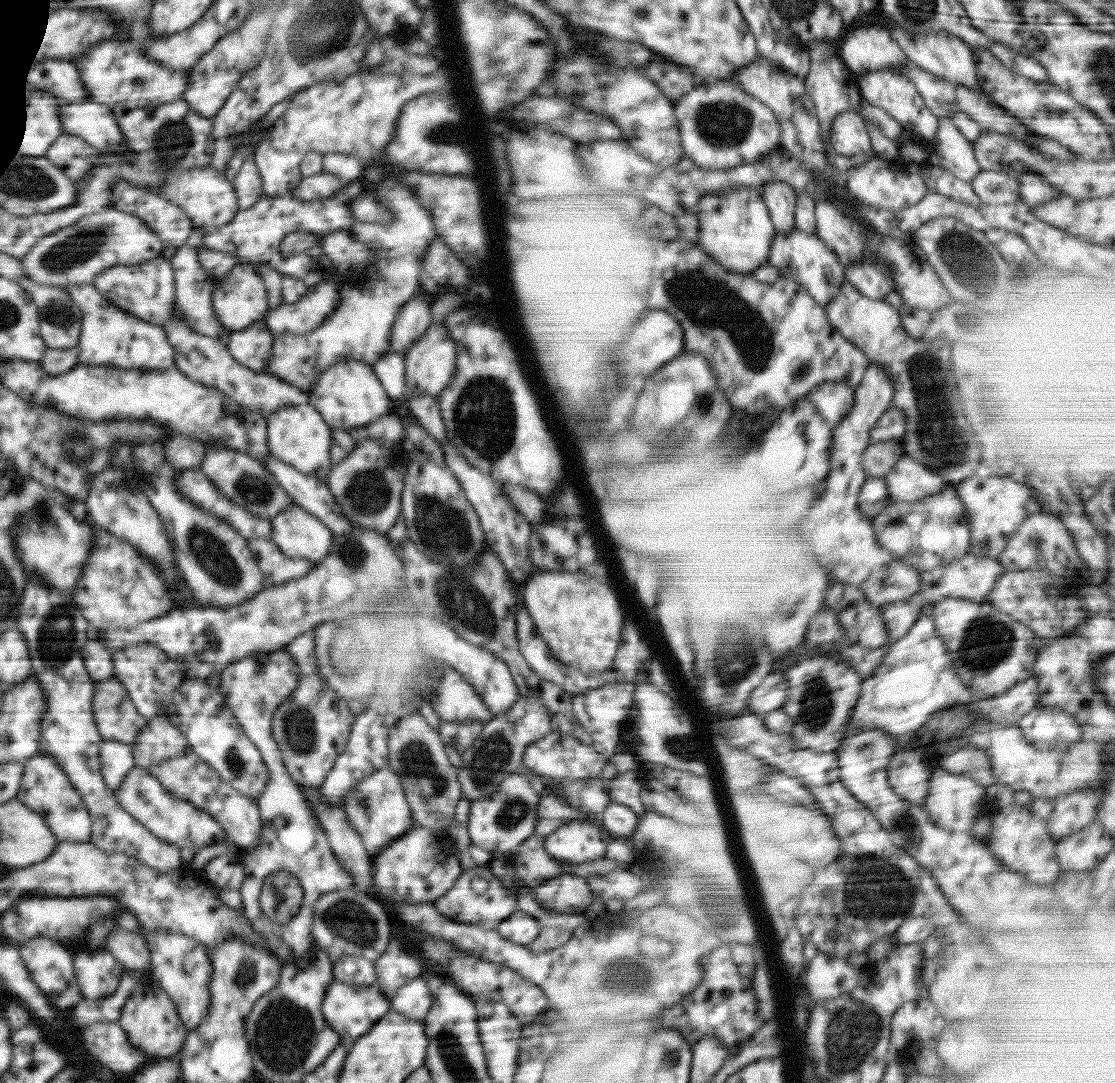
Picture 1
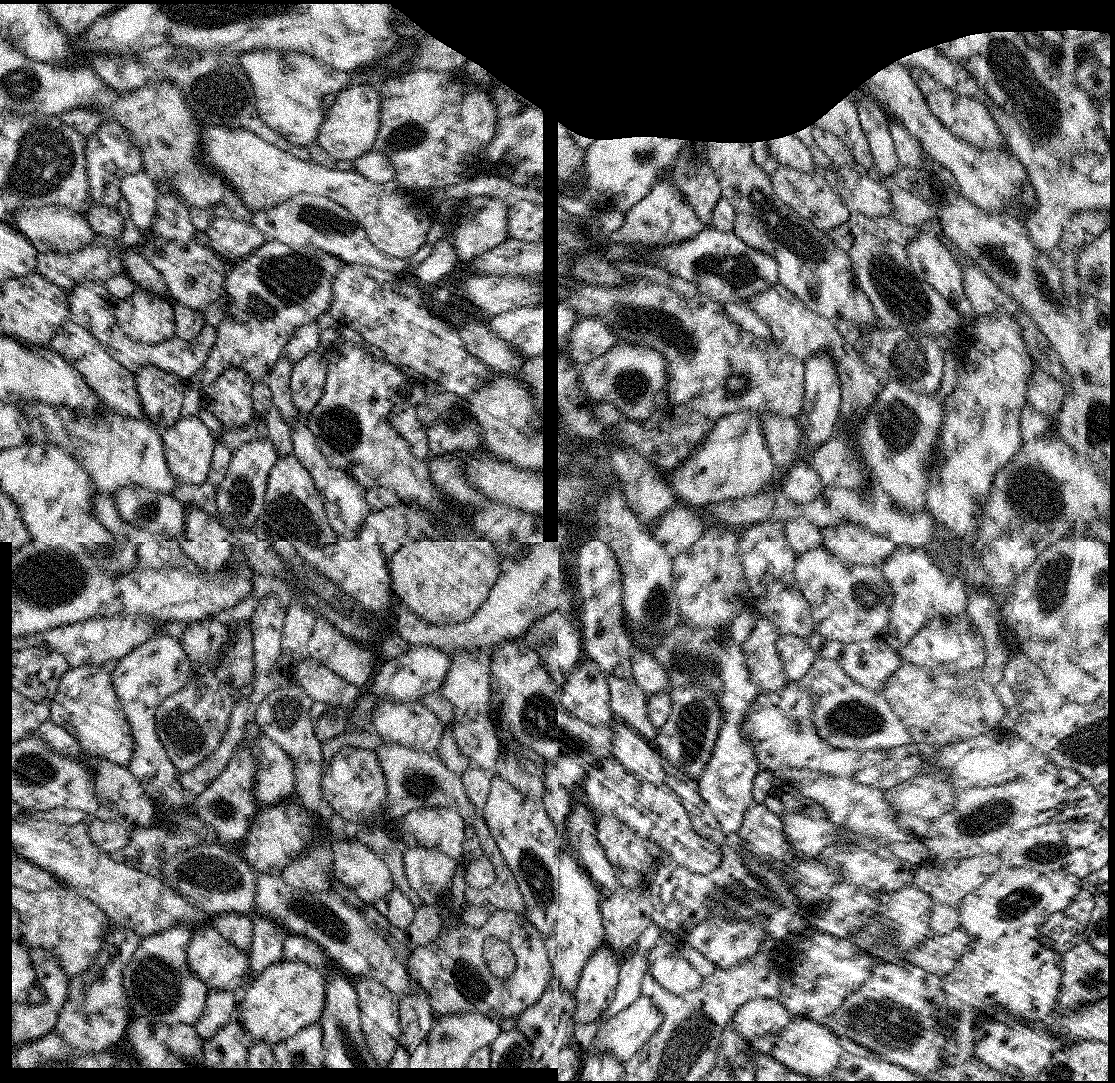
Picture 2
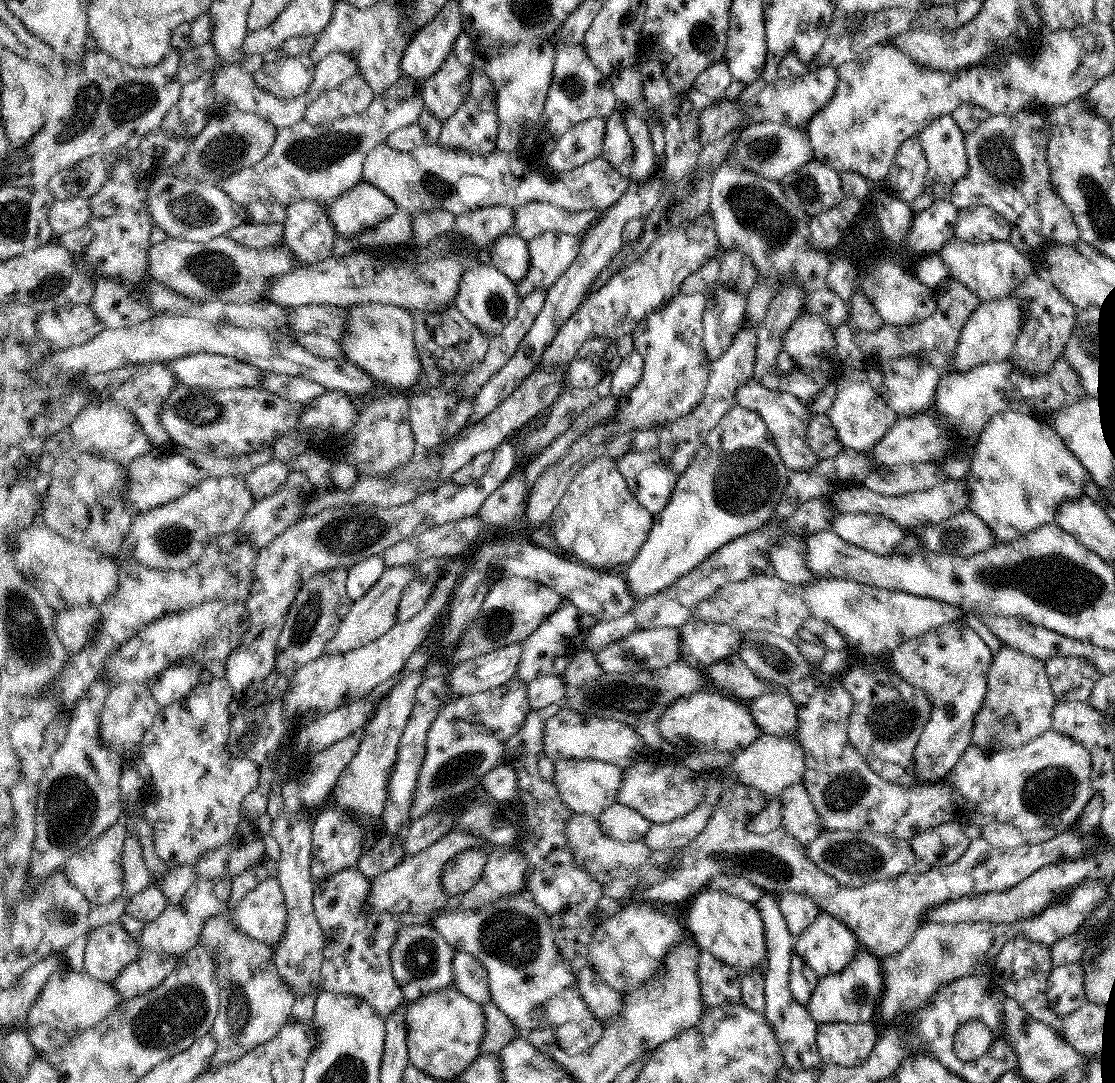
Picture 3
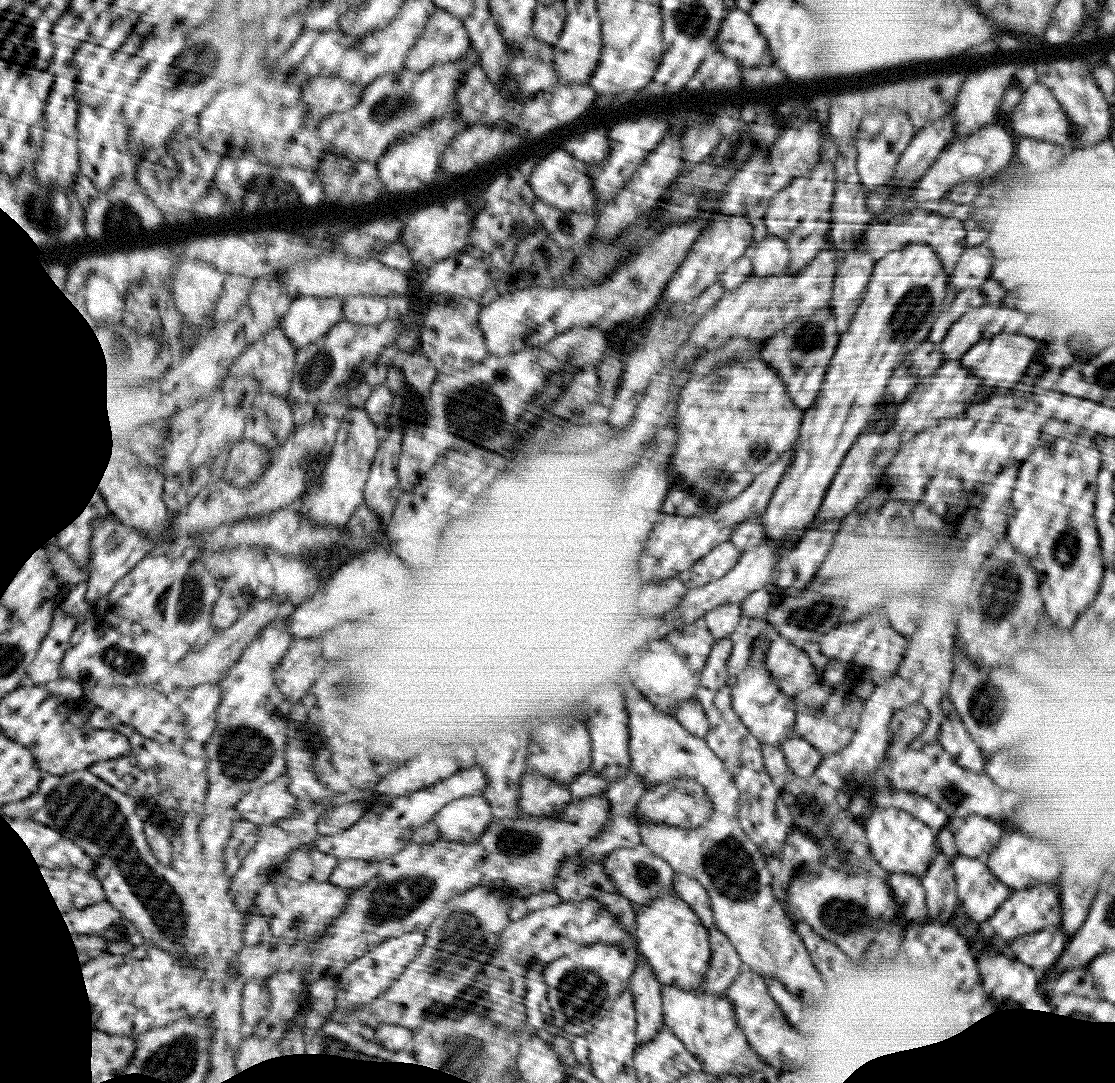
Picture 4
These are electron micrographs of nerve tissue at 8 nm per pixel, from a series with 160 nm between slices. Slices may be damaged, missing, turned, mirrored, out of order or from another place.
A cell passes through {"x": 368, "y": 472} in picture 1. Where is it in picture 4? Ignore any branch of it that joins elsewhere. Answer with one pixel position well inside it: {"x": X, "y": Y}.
{"x": 914, "y": 228}

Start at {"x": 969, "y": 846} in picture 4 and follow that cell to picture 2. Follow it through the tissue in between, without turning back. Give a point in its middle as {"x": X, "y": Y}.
{"x": 235, "y": 929}

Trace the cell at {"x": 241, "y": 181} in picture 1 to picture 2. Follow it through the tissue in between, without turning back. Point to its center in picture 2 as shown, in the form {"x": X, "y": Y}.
{"x": 139, "y": 192}

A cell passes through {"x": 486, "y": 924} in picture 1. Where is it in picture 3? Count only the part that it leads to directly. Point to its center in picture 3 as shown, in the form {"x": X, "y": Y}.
{"x": 665, "y": 792}

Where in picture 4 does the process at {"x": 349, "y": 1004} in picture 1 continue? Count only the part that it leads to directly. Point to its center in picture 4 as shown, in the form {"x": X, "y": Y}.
{"x": 1019, "y": 861}

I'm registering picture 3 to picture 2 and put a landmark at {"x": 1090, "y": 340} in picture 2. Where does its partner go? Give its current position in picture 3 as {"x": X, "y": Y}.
{"x": 30, "y": 163}

